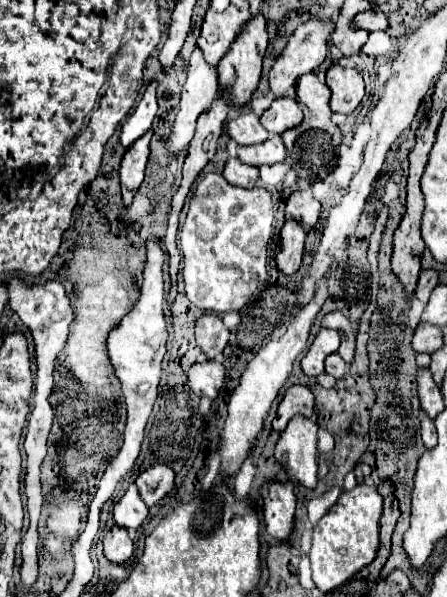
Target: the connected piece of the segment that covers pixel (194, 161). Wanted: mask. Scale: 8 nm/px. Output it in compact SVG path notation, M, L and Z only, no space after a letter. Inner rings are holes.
M217 98L217 100L213 102L211 110L199 118L195 138L191 140L189 154L187 154L185 164L183 164L183 178L181 178L181 186L179 186L179 190L175 192L173 202L171 202L169 226L167 226L167 234L165 234L165 252L167 252L167 256L169 256L169 274L171 274L171 290L169 290L169 294L167 294L167 302L169 302L169 306L175 302L175 296L177 296L177 266L179 266L179 260L181 260L181 254L179 254L179 250L177 250L177 246L175 246L175 234L177 234L179 214L181 214L181 208L183 208L183 204L185 204L185 196L187 196L187 192L189 192L191 184L193 184L193 182L195 182L195 178L201 174L201 170L207 166L207 162L215 156L215 150L217 150L217 140L219 140L219 136L221 136L221 128L223 128L223 122L225 122L225 118L227 118L229 110L231 110L229 102L227 102L225 98Z

